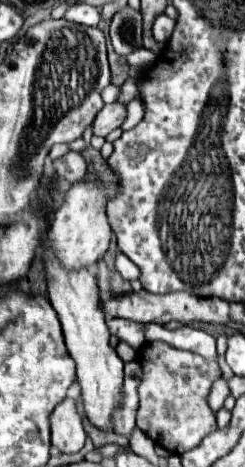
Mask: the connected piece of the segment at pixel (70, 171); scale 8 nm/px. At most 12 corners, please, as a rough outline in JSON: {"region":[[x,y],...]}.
{"region":[[80,152],[54,160],[54,168],[70,184],[86,174]]}

